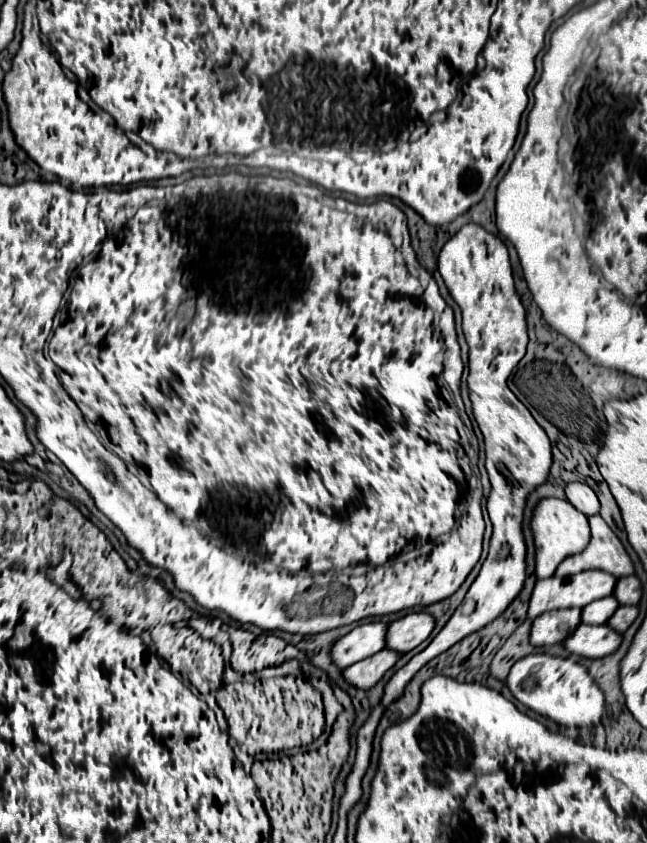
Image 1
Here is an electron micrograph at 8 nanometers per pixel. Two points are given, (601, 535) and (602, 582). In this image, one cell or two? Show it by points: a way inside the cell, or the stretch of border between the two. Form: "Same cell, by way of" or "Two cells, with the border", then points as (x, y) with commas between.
Two cells, with the border (555, 574), (558, 577), (566, 578), (582, 571), (600, 570), (610, 573), (617, 580)

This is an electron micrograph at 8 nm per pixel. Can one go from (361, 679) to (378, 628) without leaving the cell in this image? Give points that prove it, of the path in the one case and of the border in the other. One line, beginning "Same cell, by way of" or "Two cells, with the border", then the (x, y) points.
Two cells, with the border (344, 670), (346, 667), (350, 667), (350, 665), (354, 665), (358, 661), (366, 660), (368, 657), (378, 653), (378, 651), (386, 648)

